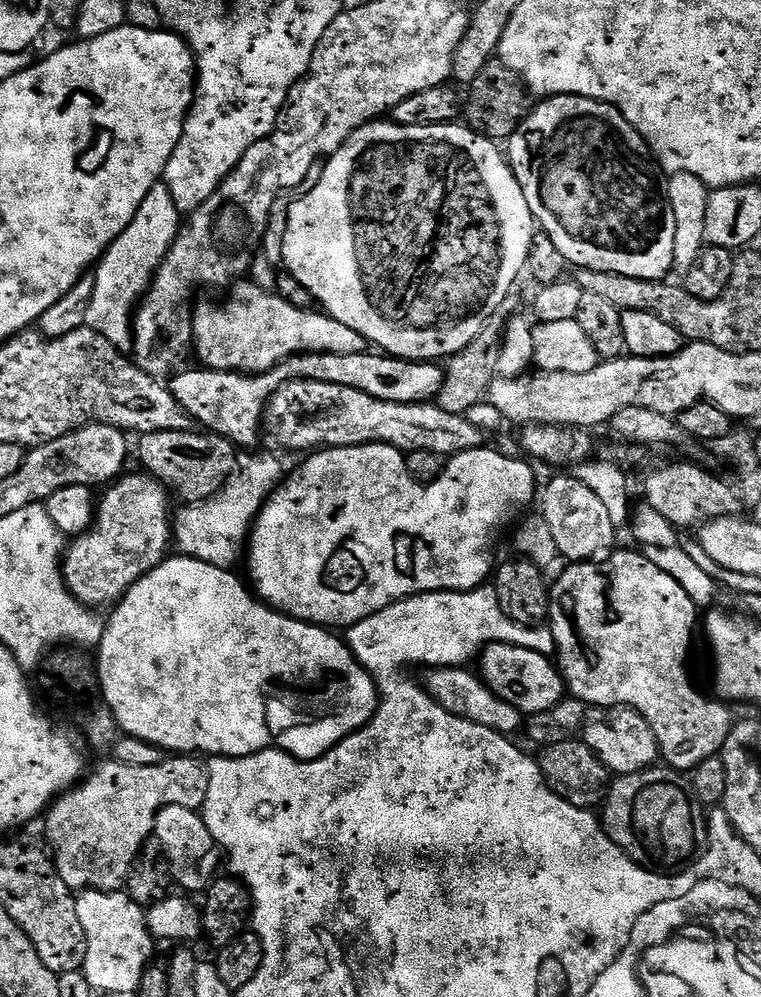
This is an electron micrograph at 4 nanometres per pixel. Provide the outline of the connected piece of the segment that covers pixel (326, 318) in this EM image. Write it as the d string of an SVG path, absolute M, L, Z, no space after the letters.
M244 278L239 282L231 285L230 291L227 293L228 301L219 308L216 304L200 304L192 308L192 339L194 341L194 356L200 359L199 363L203 367L214 370L215 372L243 372L246 376L257 376L263 372L269 372L271 368L281 367L291 356L302 356L309 352L329 352L330 354L354 354L355 352L365 351L366 341L364 337L359 336L354 330L350 330L350 326L342 326L342 322L332 319L331 316L320 310L299 309L291 305L290 302L283 301L275 292L267 292L259 289L258 286L252 284L251 279Z

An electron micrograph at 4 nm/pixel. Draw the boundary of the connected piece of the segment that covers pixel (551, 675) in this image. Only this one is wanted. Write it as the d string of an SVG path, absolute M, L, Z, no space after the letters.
M490 644L479 653L479 660L478 675L484 681L485 686L494 694L498 694L498 698L510 702L510 706L514 706L522 714L545 712L553 708L559 700L565 699L566 685L559 667L540 652L523 648L517 644Z

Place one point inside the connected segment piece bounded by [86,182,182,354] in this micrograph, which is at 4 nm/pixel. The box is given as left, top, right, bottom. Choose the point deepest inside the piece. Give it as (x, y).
(123, 274)

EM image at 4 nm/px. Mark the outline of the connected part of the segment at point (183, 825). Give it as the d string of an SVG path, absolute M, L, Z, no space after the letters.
M166 806L156 815L155 839L160 839L164 847L166 863L171 869L173 881L181 884L183 891L203 893L211 888L213 880L217 879L219 868L222 868L222 849L216 843L214 834L206 826L203 815L197 809L186 806Z

